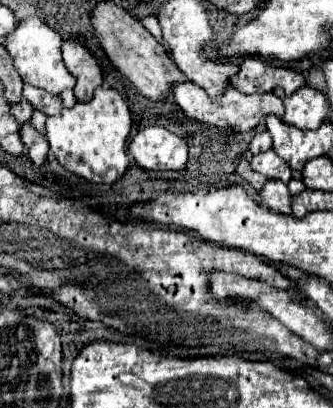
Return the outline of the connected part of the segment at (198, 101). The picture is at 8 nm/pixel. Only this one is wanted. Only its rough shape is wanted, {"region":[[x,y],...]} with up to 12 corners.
{"region":[[193,83],[173,87],[187,117],[235,131],[263,117],[283,119],[275,93],[243,95],[235,87],[211,99]]}

